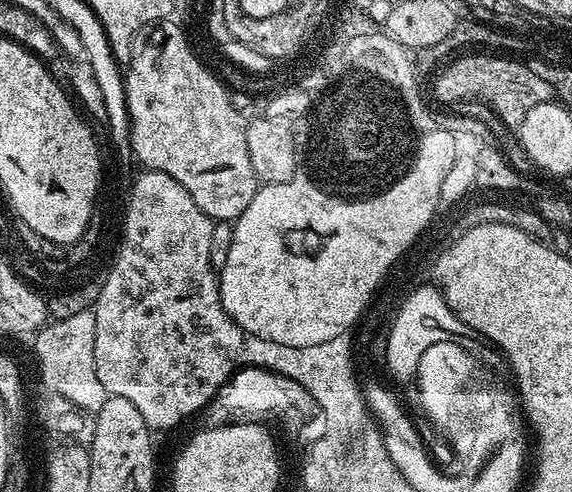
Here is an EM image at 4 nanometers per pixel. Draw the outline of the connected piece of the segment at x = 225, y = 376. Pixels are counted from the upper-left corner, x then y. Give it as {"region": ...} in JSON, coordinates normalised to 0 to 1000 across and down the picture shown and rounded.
{"region":[[[257,356],[257,362],[245,364],[243,376],[236,384],[234,413],[229,413],[220,494],[215,496],[206,543],[198,545],[189,555],[189,567],[163,618],[166,650],[170,652],[170,685],[163,693],[170,774],[177,783],[184,783],[189,805],[219,807],[219,815],[227,815],[245,835],[247,848],[253,848],[257,866],[271,880],[292,876],[297,868],[323,858],[332,843],[341,843],[346,835],[350,841],[362,821],[374,811],[376,801],[397,780],[399,770],[411,760],[414,740],[420,736],[420,732],[416,734],[418,720],[425,722],[428,713],[428,683],[418,663],[400,644],[400,636],[393,636],[390,614],[383,602],[379,551],[369,539],[365,490],[372,490],[374,463],[372,447],[357,429],[344,425],[344,409],[337,409],[337,400],[330,400],[329,390],[322,392],[322,388],[313,386],[313,380],[297,364],[287,362],[285,356]]]}

